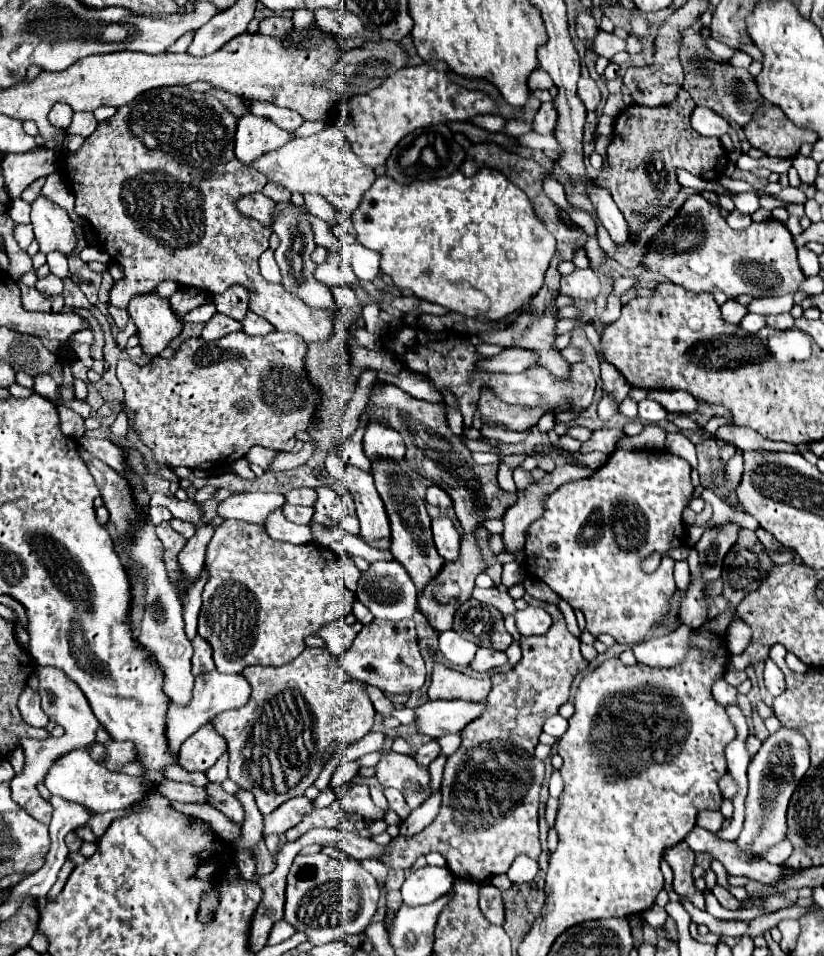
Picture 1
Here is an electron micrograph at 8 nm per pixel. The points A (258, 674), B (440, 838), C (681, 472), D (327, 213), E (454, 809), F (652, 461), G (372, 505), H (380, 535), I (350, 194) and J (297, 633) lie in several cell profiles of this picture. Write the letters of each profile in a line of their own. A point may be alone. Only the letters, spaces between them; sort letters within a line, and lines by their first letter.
A
B E
C F
D
G H
I
J

